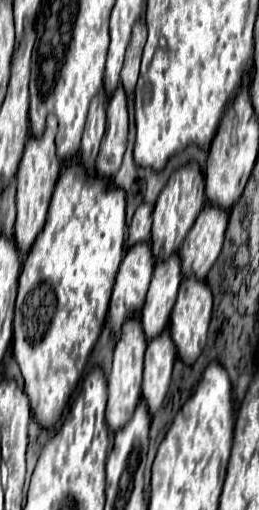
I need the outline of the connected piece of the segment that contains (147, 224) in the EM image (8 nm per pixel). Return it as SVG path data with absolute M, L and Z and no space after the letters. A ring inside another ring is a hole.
M142 203L136 213L134 213L134 219L128 227L128 239L126 239L126 245L132 247L136 243L144 243L144 241L150 241L150 229L152 229L152 205L146 205Z

